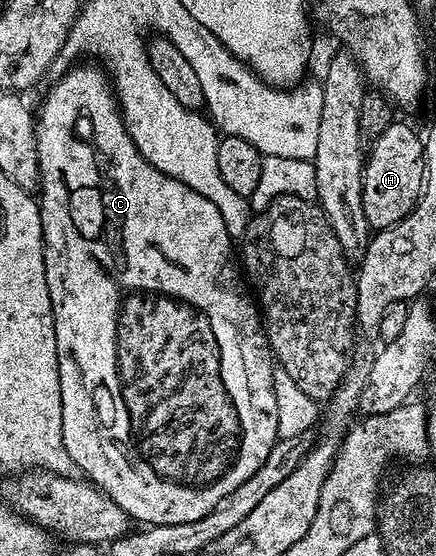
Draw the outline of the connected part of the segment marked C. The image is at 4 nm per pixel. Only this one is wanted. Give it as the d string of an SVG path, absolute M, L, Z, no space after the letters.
M83 64L72 65L68 69L72 70L64 78L56 80L55 87L48 92L47 99L43 102L43 107L37 110L37 121L35 124L35 143L37 144L37 156L39 157L39 184L37 190L38 193L43 193L41 196L38 195L37 201L39 203L41 224L43 225L45 284L49 284L49 300L51 301L53 316L55 317L57 364L59 365L59 379L61 380L61 428L63 429L63 443L69 452L69 456L75 461L75 470L86 481L105 491L127 513L128 519L135 521L136 518L139 524L146 524L147 526L189 524L189 520L201 520L201 516L205 516L210 510L215 508L217 500L222 500L225 496L229 496L229 492L233 492L233 488L239 487L240 484L245 484L245 480L249 480L249 476L253 476L253 472L257 472L257 468L261 468L261 464L265 464L265 456L269 456L273 444L279 438L279 433L277 432L277 396L273 396L273 376L275 375L276 367L273 365L271 347L268 346L267 335L264 333L261 311L256 299L252 295L251 298L247 295L248 287L245 285L244 279L241 277L240 267L237 265L237 250L236 247L235 250L231 247L233 239L231 233L225 228L225 220L221 220L221 212L217 212L217 208L213 208L213 204L209 204L209 200L205 200L205 196L193 192L193 188L181 184L181 180L173 180L173 176L165 176L165 172L153 168L153 164L149 164L145 160L145 156L141 156L137 152L137 144L133 144L133 140L125 128L123 115L106 73L98 65L95 65L96 67L79 65Z

